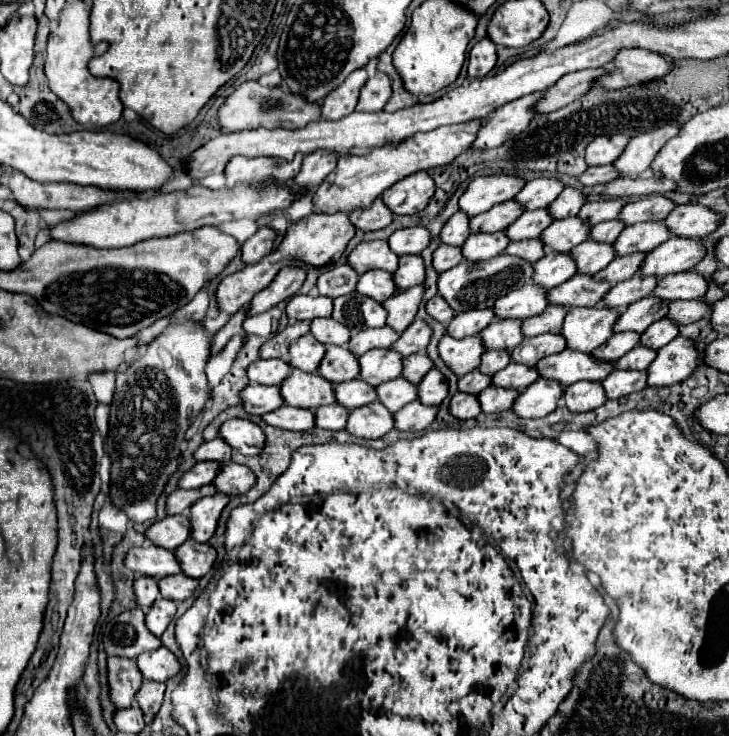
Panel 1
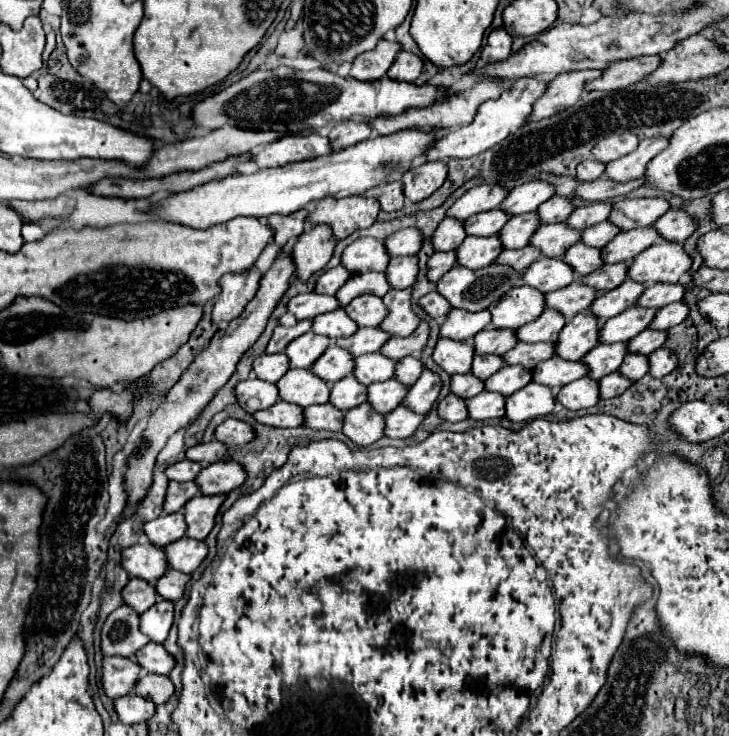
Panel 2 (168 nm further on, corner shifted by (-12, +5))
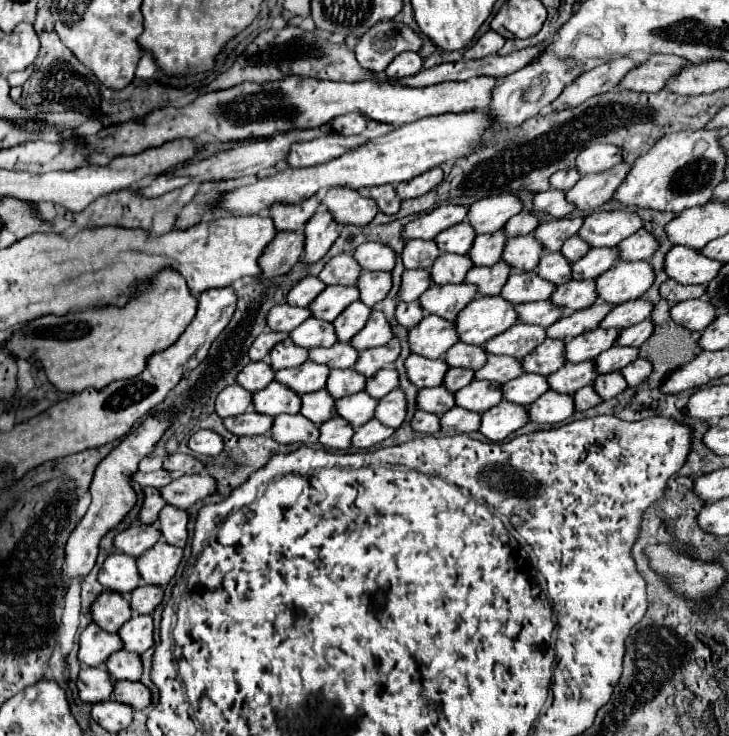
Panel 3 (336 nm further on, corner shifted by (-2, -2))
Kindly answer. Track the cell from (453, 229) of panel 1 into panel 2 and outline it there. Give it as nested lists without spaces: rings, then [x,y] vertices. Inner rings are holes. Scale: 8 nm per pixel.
[[[444,218],[434,230],[430,242],[434,252],[450,252],[450,250],[456,250],[456,246],[460,246],[464,238],[466,238],[464,224],[456,222],[454,218]]]

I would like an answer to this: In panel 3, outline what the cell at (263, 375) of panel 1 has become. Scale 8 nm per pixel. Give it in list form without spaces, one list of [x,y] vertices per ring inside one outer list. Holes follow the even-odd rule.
[[[256,361],[256,363],[248,363],[236,379],[244,389],[256,393],[260,389],[264,389],[266,385],[270,385],[274,381],[274,369],[270,369],[270,365],[266,361]]]

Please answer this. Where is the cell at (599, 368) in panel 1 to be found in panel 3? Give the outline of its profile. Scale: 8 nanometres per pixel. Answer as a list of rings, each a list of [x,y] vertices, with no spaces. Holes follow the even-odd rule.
[[[524,373],[502,385],[502,393],[504,393],[506,401],[526,405],[526,407],[530,403],[534,403],[534,399],[538,399],[548,389],[550,389],[548,379],[542,375],[536,375],[536,373]]]

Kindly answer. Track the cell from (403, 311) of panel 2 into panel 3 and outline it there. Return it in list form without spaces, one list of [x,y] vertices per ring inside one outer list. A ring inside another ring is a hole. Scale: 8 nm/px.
[[[372,311],[366,327],[358,333],[358,337],[354,337],[350,341],[350,345],[354,345],[358,351],[364,351],[364,349],[370,349],[370,347],[382,347],[392,337],[394,337],[394,331],[392,331],[390,323],[386,321],[384,313],[382,311]]]

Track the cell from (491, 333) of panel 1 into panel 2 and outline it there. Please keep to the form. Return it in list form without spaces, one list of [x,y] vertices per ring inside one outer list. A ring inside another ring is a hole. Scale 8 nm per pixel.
[[[484,328],[480,330],[474,340],[474,352],[476,354],[496,354],[502,356],[504,352],[512,350],[512,346],[516,346],[516,340],[512,338],[514,330],[496,330],[496,328]]]

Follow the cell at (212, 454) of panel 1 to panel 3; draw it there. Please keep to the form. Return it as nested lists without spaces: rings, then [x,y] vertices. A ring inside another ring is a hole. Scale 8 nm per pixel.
[[[174,453],[168,459],[164,459],[164,469],[170,471],[172,475],[186,475],[186,473],[202,473],[206,471],[206,465],[192,455]]]

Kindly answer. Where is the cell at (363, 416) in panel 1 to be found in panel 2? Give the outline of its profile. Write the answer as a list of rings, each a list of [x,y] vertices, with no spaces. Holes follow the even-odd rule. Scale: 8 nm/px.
[[[368,404],[356,406],[346,412],[342,432],[358,446],[370,446],[378,438],[382,438],[384,428],[384,416],[372,414],[372,408]]]

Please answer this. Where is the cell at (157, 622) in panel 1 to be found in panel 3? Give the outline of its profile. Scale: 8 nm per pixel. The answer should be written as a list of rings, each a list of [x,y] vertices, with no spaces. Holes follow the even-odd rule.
[[[134,615],[130,621],[126,621],[118,635],[124,641],[126,651],[144,653],[154,645],[154,619],[152,615]]]

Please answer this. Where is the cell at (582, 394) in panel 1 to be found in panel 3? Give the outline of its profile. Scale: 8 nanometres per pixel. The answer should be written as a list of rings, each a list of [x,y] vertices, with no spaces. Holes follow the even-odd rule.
[[[546,391],[532,405],[528,405],[530,421],[534,423],[562,423],[574,413],[574,399],[566,393]]]

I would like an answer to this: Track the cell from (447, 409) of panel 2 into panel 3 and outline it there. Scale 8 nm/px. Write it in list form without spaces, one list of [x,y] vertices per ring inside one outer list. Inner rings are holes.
[[[416,411],[412,419],[412,427],[420,433],[438,433],[440,431],[440,417],[436,413]]]

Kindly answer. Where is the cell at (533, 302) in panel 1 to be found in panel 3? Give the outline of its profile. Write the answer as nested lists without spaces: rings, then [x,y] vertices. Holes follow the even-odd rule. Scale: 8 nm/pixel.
[[[500,295],[476,297],[456,317],[460,341],[470,345],[484,345],[492,337],[510,329],[518,321],[516,309]]]

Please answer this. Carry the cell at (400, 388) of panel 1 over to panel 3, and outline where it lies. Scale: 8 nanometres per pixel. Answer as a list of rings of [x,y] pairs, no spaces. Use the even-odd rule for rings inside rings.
[[[358,391],[350,397],[338,399],[336,407],[338,407],[338,415],[348,419],[350,425],[354,425],[354,429],[358,429],[374,417],[374,405],[376,403],[378,401],[374,401],[374,397],[366,397],[366,393]]]

